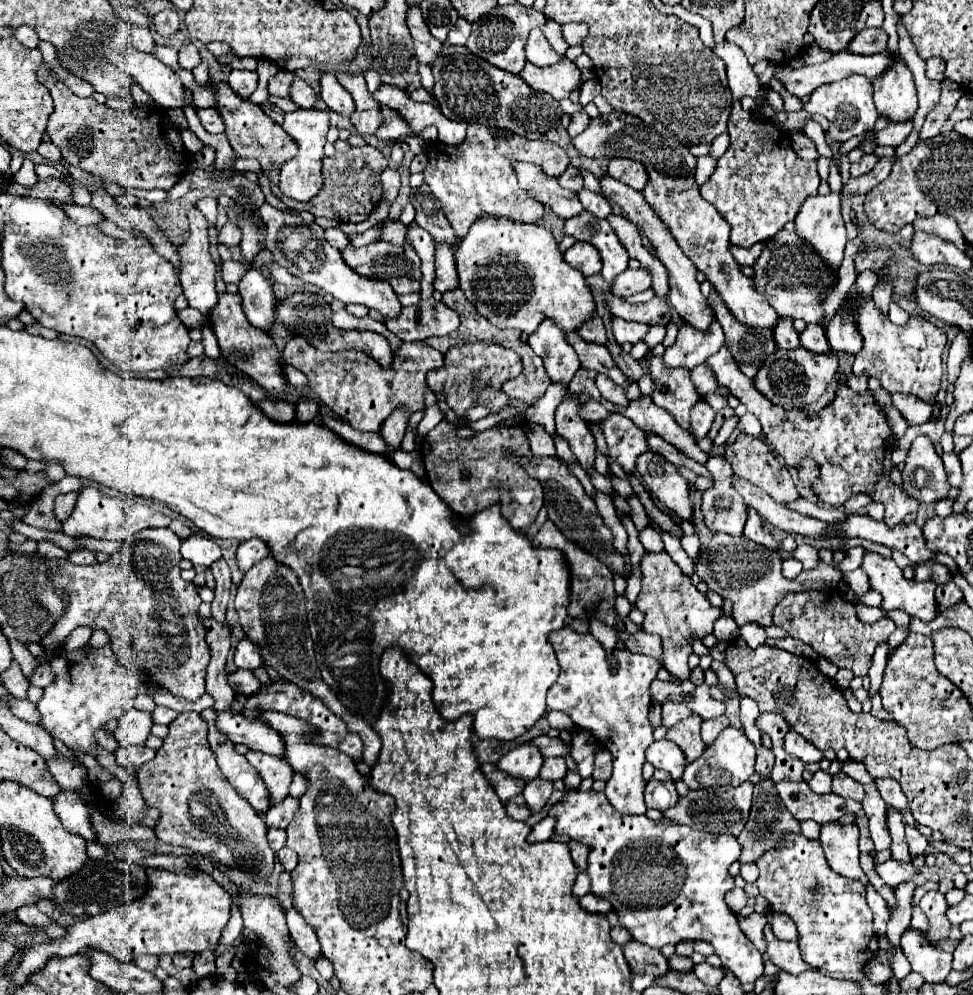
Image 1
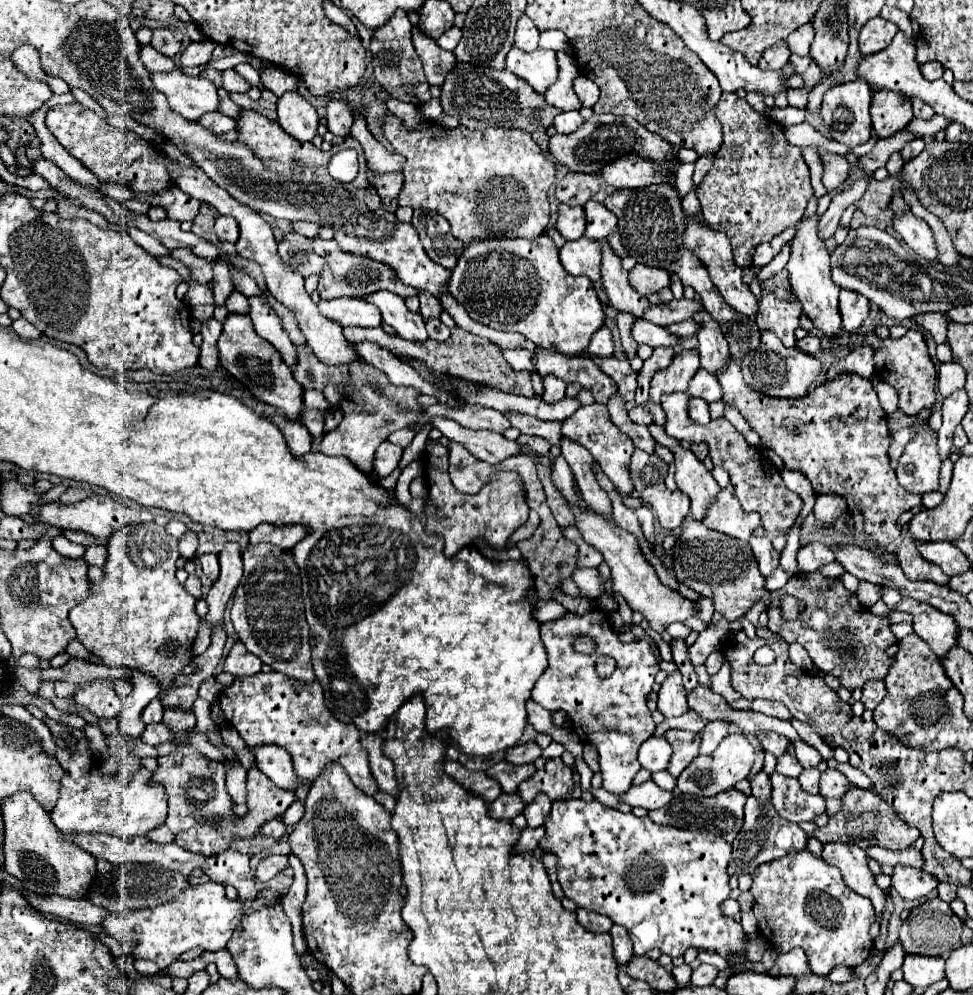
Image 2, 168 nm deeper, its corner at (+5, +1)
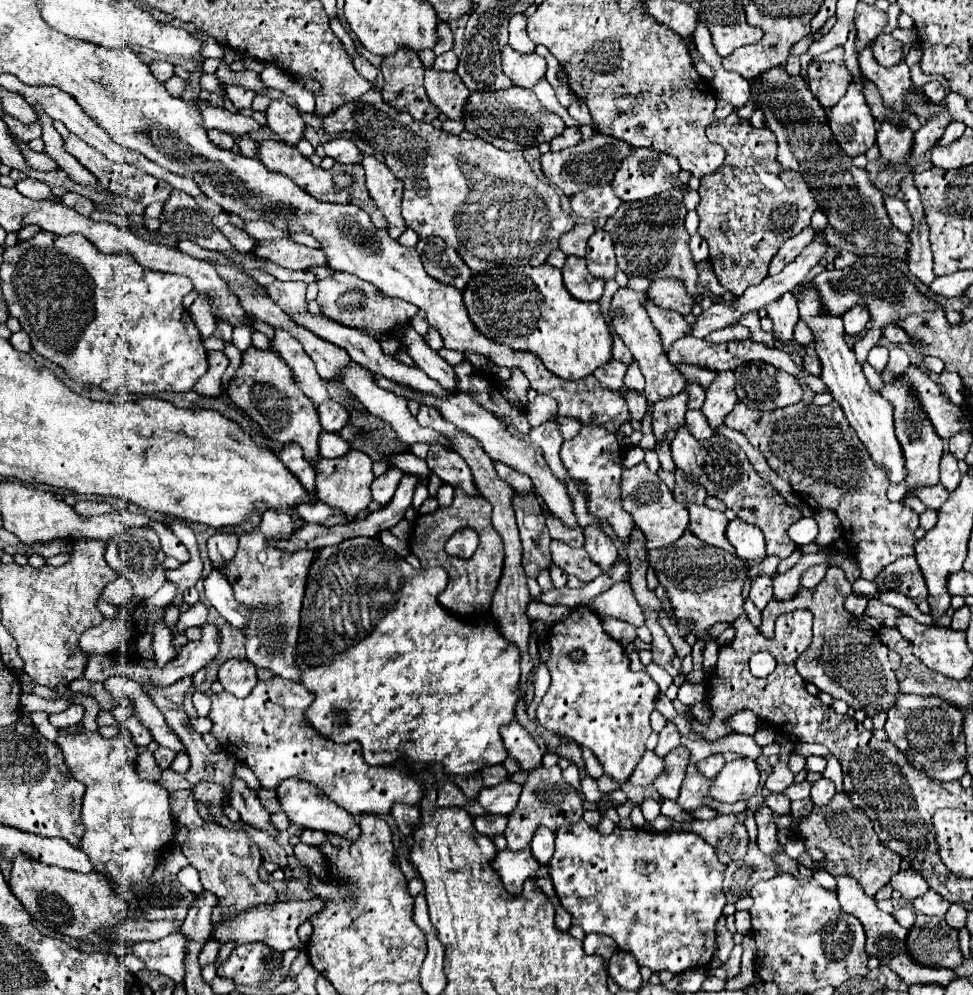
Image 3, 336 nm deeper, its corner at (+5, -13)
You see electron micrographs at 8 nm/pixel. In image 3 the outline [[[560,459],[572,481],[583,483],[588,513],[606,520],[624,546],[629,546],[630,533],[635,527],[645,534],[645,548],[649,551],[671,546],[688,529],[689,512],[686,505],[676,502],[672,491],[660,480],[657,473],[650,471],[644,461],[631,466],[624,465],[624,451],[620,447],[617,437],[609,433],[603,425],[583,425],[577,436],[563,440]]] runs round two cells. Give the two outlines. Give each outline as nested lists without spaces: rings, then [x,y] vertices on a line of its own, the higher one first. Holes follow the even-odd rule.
[[[601,424],[583,425],[577,436],[563,440],[560,459],[574,482],[582,482],[587,497],[588,513],[608,522],[616,533],[618,540],[624,545],[630,544],[630,533],[635,525],[629,512],[621,505],[621,478],[624,465],[624,451],[617,437],[608,432]]]
[[[644,461],[626,466],[621,478],[621,505],[629,512],[633,523],[645,534],[645,548],[649,551],[671,546],[688,529],[689,512],[685,504],[676,502],[658,474],[651,472]]]

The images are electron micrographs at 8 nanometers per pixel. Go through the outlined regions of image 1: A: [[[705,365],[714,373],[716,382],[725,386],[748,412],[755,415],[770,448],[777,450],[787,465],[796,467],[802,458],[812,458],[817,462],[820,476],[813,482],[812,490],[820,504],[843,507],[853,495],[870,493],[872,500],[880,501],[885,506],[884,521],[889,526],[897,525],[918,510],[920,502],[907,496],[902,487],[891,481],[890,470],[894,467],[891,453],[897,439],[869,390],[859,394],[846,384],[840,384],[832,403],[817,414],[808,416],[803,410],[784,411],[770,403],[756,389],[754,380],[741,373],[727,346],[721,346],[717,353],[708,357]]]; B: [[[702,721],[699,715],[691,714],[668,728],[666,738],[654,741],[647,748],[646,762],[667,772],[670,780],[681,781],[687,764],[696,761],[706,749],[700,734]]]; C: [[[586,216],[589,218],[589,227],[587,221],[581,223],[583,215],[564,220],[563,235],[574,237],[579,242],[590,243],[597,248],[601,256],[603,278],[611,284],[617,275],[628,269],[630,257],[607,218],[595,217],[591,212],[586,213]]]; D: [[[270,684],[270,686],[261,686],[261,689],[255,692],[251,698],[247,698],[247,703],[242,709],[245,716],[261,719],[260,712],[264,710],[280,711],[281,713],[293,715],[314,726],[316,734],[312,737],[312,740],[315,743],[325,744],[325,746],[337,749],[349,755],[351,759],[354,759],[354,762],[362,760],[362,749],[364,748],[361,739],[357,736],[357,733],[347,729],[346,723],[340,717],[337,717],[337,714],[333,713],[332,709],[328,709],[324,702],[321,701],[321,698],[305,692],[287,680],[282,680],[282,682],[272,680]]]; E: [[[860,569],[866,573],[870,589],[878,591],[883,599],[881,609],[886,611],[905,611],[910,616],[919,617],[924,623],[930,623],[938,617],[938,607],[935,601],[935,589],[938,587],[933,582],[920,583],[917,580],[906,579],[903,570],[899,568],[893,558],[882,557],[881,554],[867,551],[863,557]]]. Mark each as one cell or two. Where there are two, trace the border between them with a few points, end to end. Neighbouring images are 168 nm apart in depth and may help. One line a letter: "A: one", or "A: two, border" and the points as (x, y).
A: one
B: two, border (666, 737), (682, 751), (688, 763)
C: one
D: one
E: one

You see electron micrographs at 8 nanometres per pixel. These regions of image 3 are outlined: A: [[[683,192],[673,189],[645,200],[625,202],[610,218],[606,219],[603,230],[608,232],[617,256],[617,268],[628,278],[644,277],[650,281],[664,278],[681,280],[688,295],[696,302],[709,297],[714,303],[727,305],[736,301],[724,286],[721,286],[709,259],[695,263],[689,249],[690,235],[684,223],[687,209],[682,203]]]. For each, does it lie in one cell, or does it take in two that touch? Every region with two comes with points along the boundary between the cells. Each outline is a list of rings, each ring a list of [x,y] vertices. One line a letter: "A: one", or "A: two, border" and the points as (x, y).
A: two, border (696, 263), (696, 289), (701, 296)

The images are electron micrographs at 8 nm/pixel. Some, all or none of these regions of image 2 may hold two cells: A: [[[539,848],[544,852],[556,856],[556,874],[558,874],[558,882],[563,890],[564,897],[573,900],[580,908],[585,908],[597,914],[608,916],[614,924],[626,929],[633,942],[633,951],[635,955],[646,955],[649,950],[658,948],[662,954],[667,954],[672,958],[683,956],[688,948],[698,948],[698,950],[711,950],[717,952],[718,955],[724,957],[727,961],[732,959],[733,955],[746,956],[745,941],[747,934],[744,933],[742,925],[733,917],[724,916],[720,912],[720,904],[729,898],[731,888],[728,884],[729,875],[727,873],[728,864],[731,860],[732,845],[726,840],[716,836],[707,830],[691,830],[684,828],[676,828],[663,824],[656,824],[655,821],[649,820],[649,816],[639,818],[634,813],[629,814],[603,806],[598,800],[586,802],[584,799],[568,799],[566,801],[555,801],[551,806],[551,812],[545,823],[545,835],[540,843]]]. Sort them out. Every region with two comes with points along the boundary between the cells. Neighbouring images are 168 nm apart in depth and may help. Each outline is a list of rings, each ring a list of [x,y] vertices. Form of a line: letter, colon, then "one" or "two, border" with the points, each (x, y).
A: one

